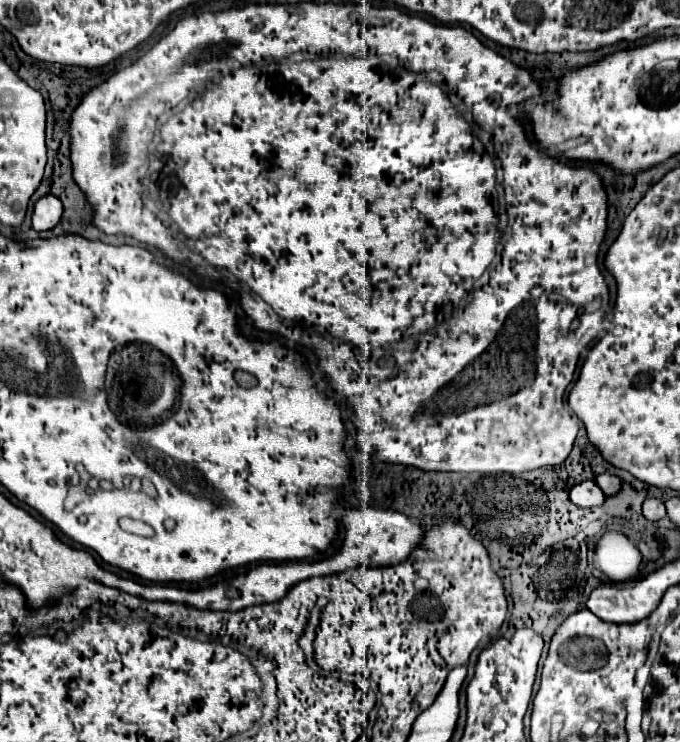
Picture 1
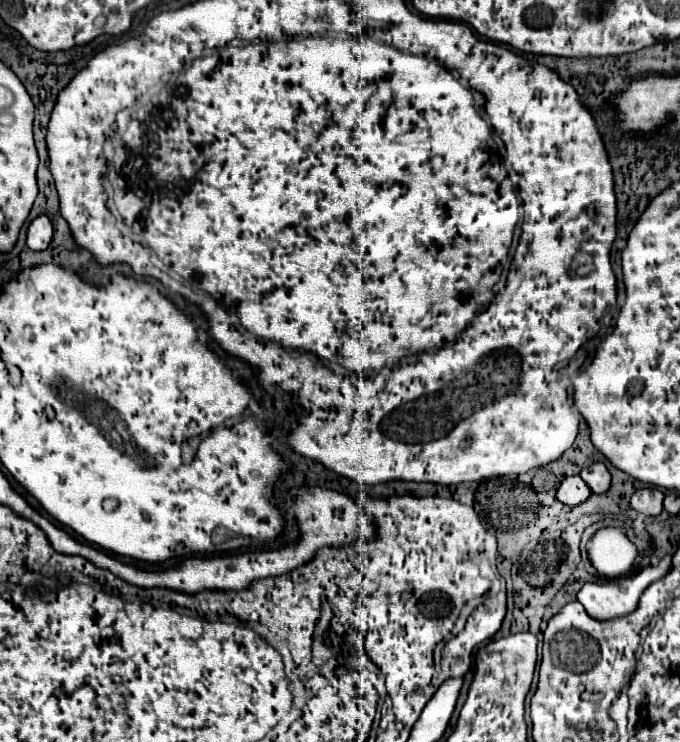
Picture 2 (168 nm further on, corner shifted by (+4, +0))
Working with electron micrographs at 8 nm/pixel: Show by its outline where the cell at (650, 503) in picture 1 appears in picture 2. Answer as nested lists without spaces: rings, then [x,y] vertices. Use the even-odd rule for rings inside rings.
[[[643,488],[637,490],[631,498],[631,506],[647,516],[657,516],[663,510],[663,492],[659,490],[651,490],[651,488]]]

